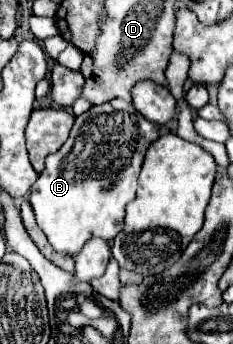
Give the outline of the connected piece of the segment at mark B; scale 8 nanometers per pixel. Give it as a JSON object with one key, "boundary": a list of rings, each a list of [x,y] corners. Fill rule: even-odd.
{"boundary":[[[110,99],[78,115],[68,141],[46,157],[46,169],[32,185],[28,201],[36,213],[38,227],[44,231],[54,251],[76,255],[76,281],[90,283],[104,275],[110,261],[108,241],[122,229],[124,207],[136,195],[136,179],[146,149],[158,137],[160,127],[144,119],[132,103]]]}

